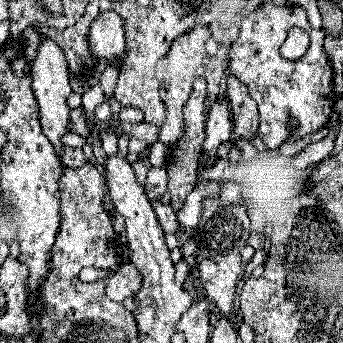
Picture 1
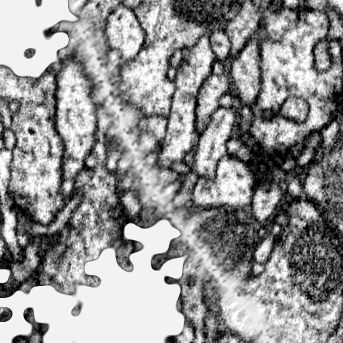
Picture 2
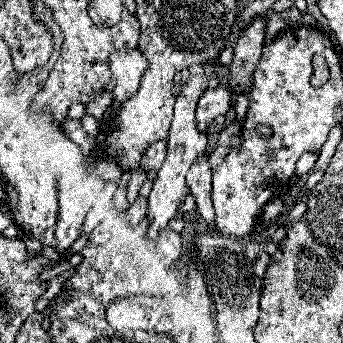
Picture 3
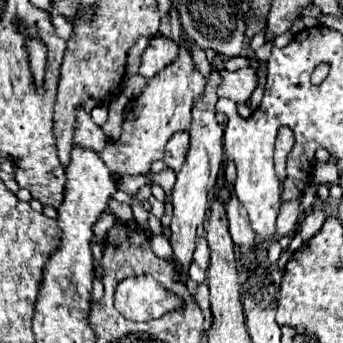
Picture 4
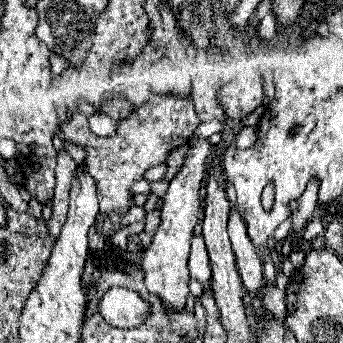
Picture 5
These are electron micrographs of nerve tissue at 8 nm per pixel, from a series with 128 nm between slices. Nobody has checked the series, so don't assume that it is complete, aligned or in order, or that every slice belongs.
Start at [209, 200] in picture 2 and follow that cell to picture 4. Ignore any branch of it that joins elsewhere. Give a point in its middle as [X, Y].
[329, 114]

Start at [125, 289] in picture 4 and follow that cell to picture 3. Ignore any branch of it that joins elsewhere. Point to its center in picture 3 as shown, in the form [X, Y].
[145, 314]

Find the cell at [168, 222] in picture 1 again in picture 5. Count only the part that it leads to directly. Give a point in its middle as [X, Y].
[201, 269]

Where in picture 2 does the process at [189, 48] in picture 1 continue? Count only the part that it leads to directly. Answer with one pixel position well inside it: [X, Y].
[182, 137]

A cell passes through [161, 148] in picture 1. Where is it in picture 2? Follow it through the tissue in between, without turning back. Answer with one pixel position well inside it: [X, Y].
[213, 145]

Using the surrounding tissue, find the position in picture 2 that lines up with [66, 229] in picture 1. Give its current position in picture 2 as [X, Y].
[71, 225]

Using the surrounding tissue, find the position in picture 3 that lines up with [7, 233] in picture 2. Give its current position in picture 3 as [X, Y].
[11, 263]

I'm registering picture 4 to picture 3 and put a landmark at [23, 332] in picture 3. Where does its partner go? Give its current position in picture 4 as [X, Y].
[44, 322]

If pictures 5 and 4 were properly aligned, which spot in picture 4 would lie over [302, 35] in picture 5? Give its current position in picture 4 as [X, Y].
[310, 29]

